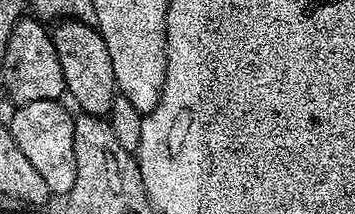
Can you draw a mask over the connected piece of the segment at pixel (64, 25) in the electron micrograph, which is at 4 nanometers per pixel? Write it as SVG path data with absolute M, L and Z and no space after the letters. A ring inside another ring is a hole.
M60 20L53 25L52 35L60 58L60 70L64 70L64 82L68 96L71 96L82 107L79 109L85 115L109 117L110 107L116 95L114 75L112 74L112 57L108 54L108 46L104 46L104 38L99 34L97 27L79 20Z

